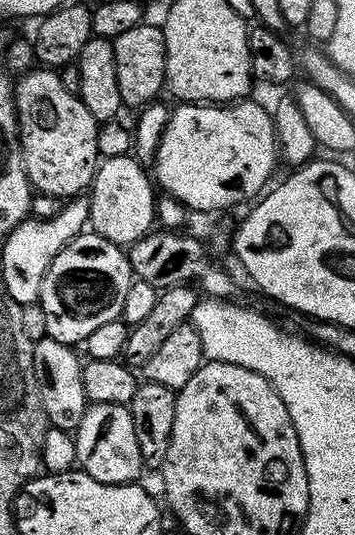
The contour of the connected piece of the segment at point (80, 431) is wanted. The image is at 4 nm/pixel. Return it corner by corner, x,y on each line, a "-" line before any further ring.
113,403
88,404
79,428
74,430
75,446
77,447
77,465
97,483
102,485
129,485
140,480
139,473
144,472
141,450
137,447
137,434
133,431
133,419
130,408
126,405

